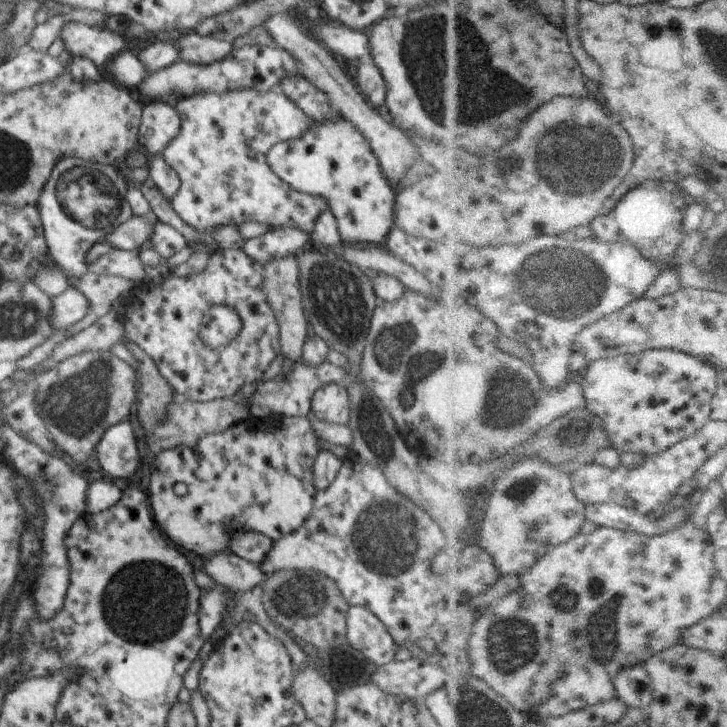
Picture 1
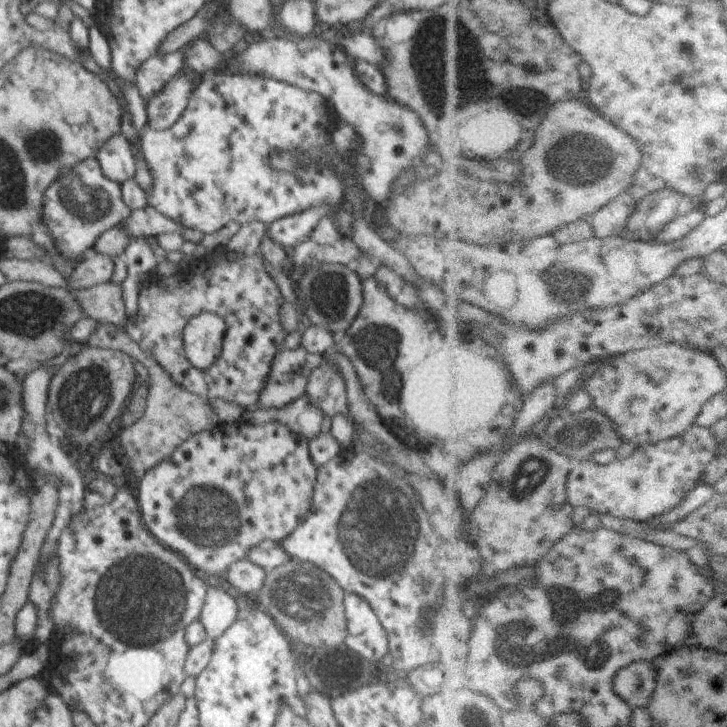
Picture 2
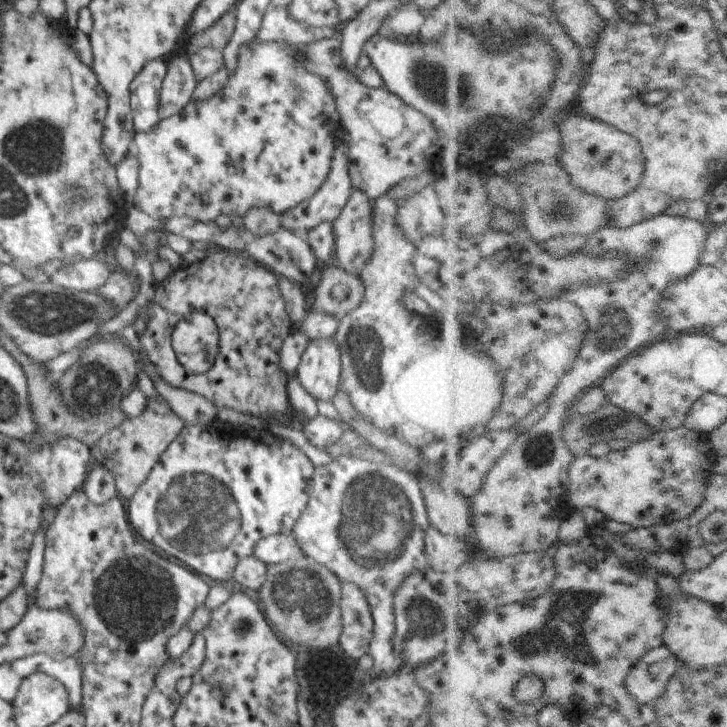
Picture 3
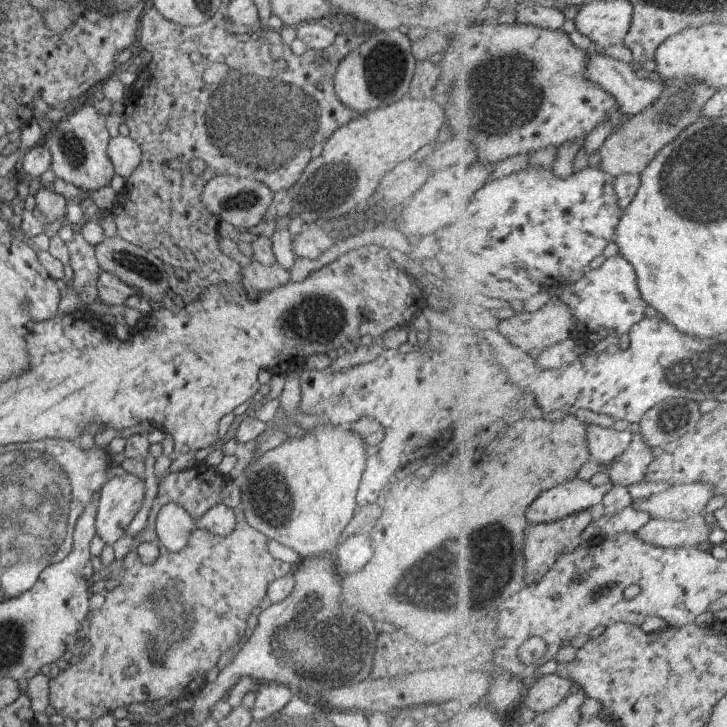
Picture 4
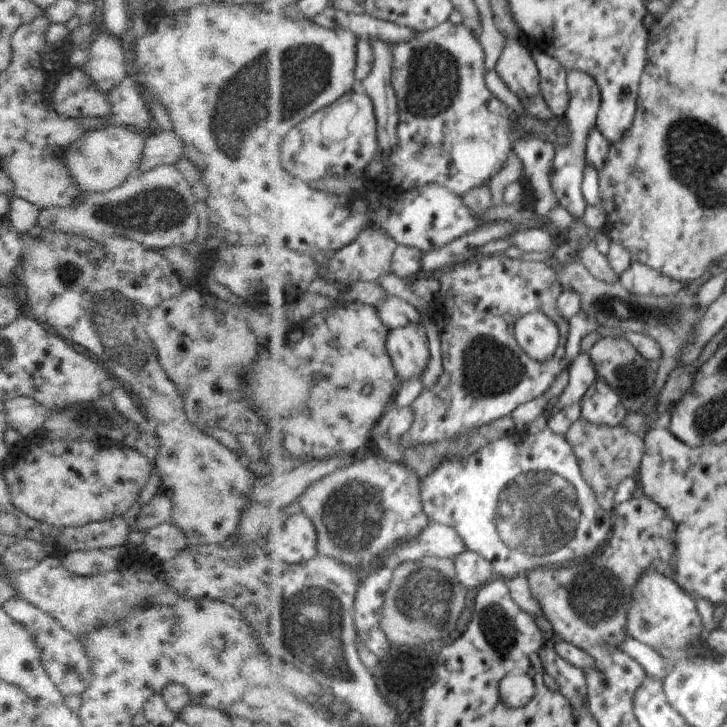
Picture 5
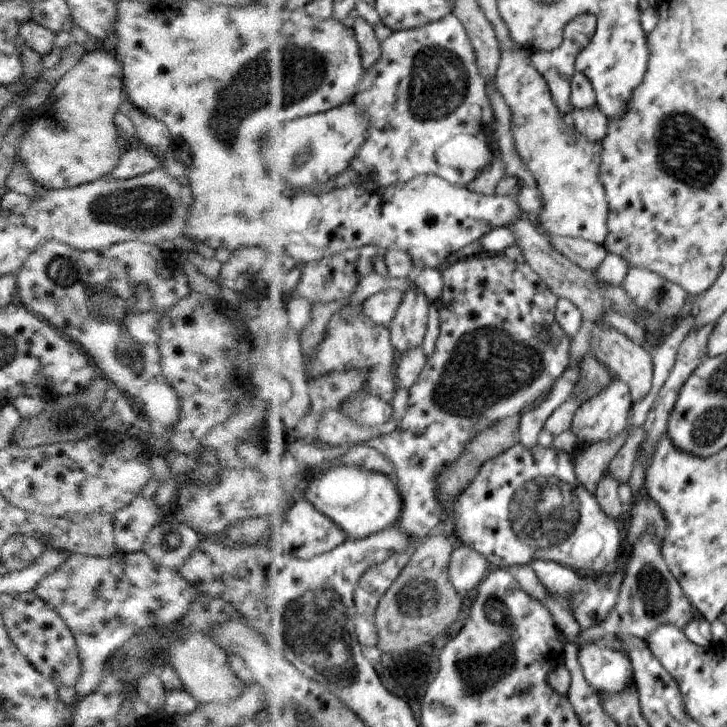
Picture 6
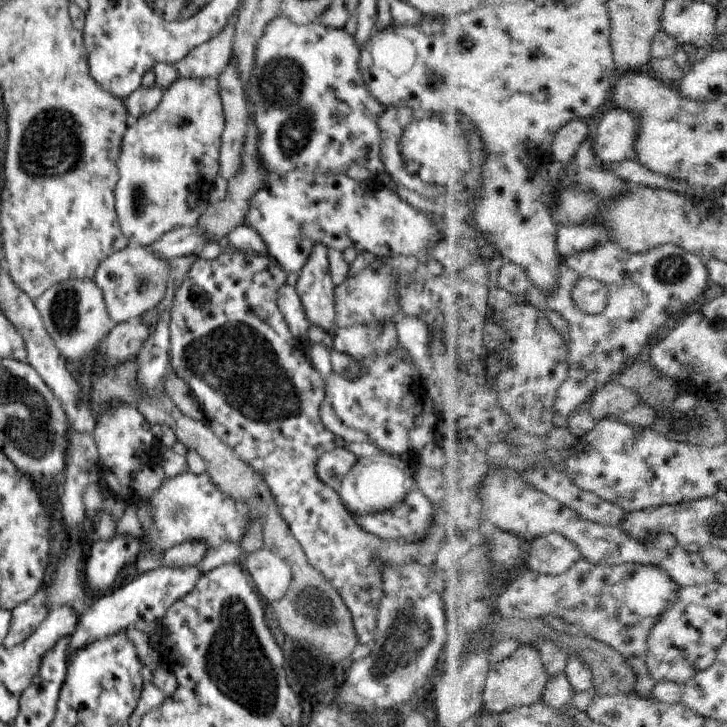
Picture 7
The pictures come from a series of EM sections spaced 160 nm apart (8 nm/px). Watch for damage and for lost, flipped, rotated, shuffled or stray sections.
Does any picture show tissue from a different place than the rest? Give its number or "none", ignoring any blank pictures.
4

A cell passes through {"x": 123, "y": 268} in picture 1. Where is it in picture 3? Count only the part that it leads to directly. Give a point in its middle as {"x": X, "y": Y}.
{"x": 87, "y": 276}

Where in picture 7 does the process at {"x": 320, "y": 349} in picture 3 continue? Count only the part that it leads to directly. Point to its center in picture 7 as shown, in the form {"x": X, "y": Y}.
{"x": 317, "y": 291}

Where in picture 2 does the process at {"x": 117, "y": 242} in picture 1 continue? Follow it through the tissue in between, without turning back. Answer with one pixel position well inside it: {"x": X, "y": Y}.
{"x": 146, "y": 222}

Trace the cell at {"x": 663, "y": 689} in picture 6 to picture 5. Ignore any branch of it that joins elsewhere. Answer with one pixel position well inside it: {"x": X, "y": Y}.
{"x": 661, "y": 722}

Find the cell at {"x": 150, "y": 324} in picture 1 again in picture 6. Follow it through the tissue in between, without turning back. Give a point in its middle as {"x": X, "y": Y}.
{"x": 487, "y": 365}

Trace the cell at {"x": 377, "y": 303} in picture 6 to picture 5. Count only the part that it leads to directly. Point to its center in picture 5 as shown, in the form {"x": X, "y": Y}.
{"x": 394, "y": 313}

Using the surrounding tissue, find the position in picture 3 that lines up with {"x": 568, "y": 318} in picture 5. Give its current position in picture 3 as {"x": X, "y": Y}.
{"x": 158, "y": 318}

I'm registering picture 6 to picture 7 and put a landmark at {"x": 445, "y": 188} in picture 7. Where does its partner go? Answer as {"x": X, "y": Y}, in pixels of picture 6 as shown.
{"x": 281, "y": 188}

